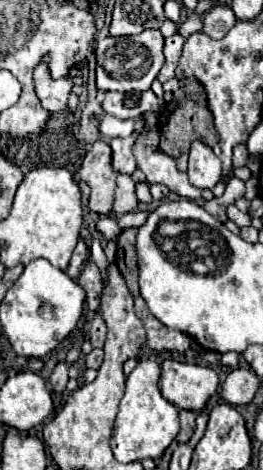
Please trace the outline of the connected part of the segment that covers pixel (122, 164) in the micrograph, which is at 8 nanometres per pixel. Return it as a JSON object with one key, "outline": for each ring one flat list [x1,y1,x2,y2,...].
{"outline":[[138,132,128,138,112,138,112,168,120,174,132,174,136,170,136,160,132,156,132,144,138,138]]}

